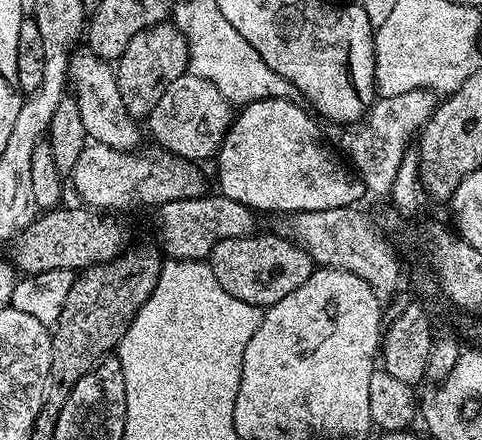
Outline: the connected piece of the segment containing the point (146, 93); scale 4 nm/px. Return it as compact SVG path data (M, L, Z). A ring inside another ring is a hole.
M164 21L137 33L117 61L113 76L119 86L121 101L131 116L146 117L150 115L153 105L161 101L161 93L177 81L177 77L188 74L186 38L174 22Z

